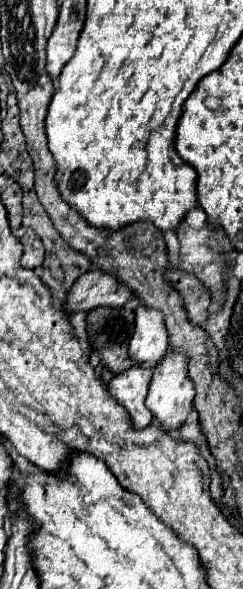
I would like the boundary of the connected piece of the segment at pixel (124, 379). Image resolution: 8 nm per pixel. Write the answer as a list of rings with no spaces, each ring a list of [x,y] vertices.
[[[132,366],[130,370],[116,374],[108,384],[110,396],[116,398],[128,410],[134,428],[146,428],[152,422],[152,414],[144,404],[150,380],[152,380],[150,368]]]

